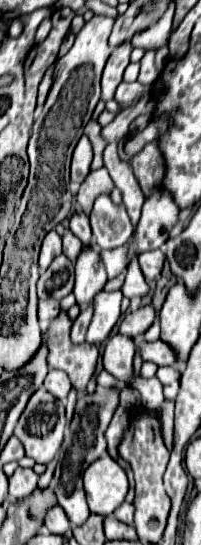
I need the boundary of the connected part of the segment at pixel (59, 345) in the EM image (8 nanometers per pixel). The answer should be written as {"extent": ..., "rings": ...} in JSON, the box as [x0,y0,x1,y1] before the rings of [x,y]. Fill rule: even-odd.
{"extent":[43,311,99,394],"rings":[[[61,311],[43,331],[43,335],[47,337],[47,365],[65,371],[71,379],[73,389],[80,394],[95,373],[99,349],[91,343],[73,345],[70,340],[72,324],[67,312]]]}

